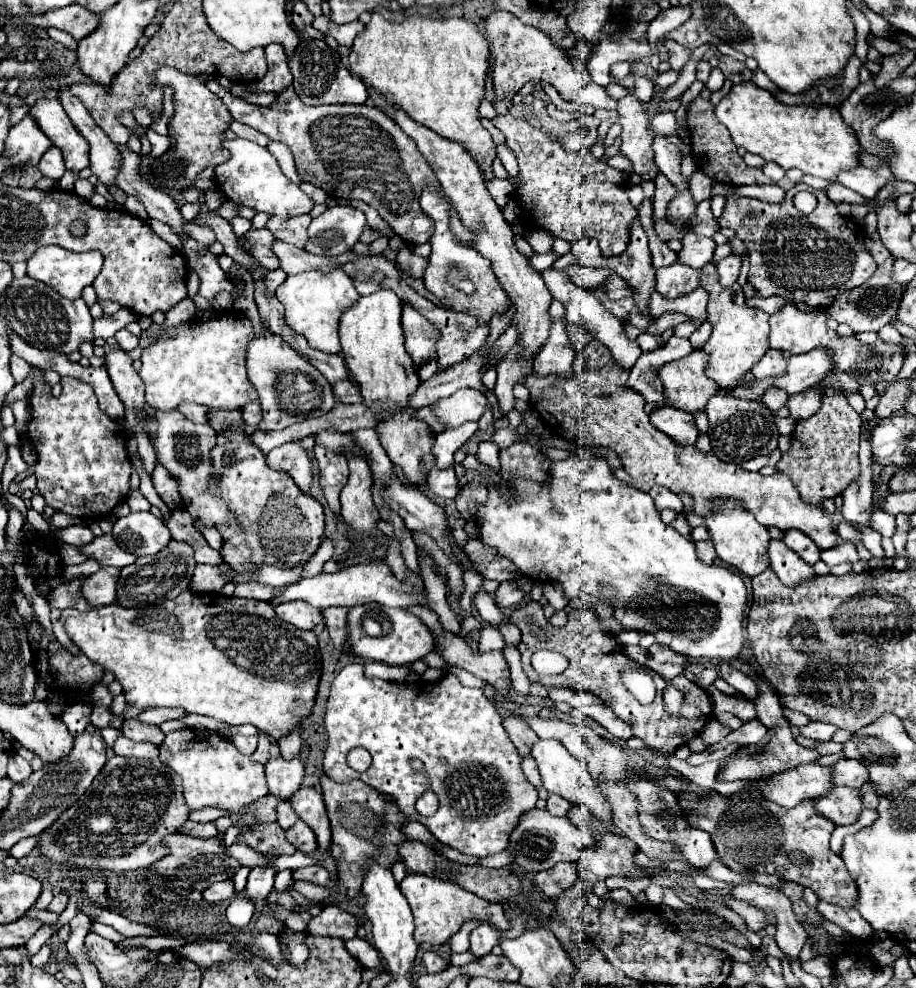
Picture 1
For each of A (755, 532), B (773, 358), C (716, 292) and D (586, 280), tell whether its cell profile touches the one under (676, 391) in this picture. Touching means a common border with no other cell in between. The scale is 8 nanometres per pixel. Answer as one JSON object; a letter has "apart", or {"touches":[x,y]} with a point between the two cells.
{"A":"apart","B":"apart","C":{"touches":[706,367]},"D":"apart"}

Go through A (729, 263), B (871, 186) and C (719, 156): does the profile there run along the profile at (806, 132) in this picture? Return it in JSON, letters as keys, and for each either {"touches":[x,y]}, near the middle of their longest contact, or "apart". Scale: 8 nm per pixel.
{"A":"apart","B":{"touches":[844,169]},"C":{"touches":[728,133]}}

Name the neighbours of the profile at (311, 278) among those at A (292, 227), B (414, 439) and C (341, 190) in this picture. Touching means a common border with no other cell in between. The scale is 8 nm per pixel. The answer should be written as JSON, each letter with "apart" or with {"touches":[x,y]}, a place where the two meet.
{"A":"apart","B":{"touches":[338,323]},"C":"apart"}

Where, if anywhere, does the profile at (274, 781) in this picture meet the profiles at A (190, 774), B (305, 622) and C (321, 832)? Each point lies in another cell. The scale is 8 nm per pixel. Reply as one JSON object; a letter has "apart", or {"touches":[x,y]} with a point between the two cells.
{"A":{"touches":[265,779]},"B":"apart","C":{"touches":[294,792]}}

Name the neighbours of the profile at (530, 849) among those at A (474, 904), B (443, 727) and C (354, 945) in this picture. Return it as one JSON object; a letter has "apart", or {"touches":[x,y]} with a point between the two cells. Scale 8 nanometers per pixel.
{"A":"apart","B":{"touches":[516,823]},"C":"apart"}

